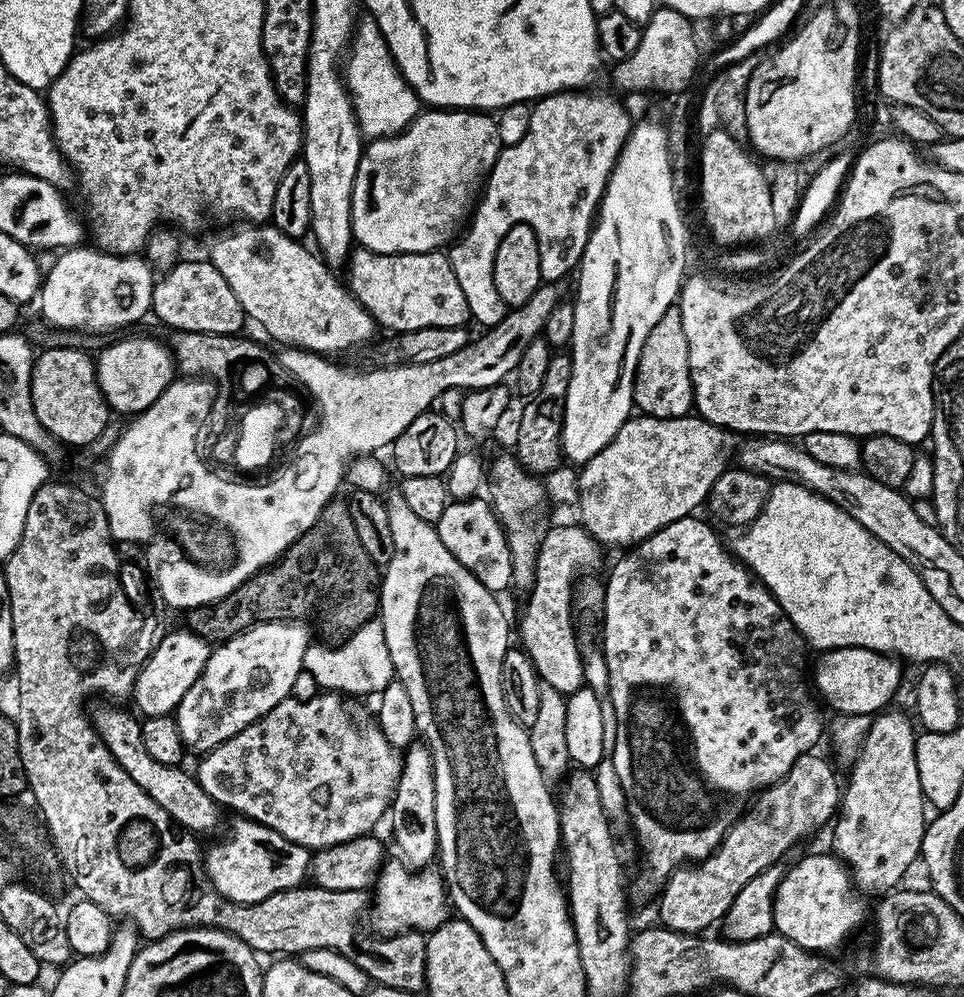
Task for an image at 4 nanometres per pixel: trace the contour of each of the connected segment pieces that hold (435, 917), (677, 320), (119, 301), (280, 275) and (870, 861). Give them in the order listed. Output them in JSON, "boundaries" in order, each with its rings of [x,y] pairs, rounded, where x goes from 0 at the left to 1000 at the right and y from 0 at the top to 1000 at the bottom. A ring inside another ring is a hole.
{"boundaries":[[[[404,862],[395,870],[388,884],[390,899],[388,895],[384,903],[385,919],[387,918],[385,930],[394,937],[410,937],[424,933],[443,937],[466,922],[467,904],[463,884],[455,874],[427,874],[421,870],[418,862],[410,862]]],[[[697,308],[683,319],[683,327],[674,331],[670,347],[662,359],[658,405],[667,416],[688,421],[715,416],[719,412],[718,380],[716,379],[716,351],[712,351],[712,335],[707,332],[707,315]]],[[[80,247],[61,254],[53,262],[53,268],[45,274],[39,306],[45,324],[58,331],[70,331],[84,335],[105,335],[115,329],[129,329],[132,325],[141,325],[150,316],[155,316],[158,307],[158,286],[160,274],[154,263],[144,256],[119,257],[117,253],[105,253],[99,247]]],[[[245,223],[242,225],[245,226],[243,226],[242,229],[234,230],[233,233],[221,243],[220,250],[214,253],[214,257],[226,271],[226,275],[230,275],[230,279],[234,279],[239,291],[243,291],[243,296],[247,299],[247,303],[251,307],[254,318],[256,318],[260,324],[262,321],[276,336],[283,337],[283,339],[290,344],[290,347],[313,349],[317,350],[320,353],[331,353],[333,355],[344,355],[342,353],[360,353],[361,355],[373,349],[374,346],[385,345],[391,340],[392,326],[389,319],[369,302],[368,297],[365,296],[364,292],[362,292],[354,282],[354,286],[349,282],[349,275],[345,273],[345,270],[341,269],[323,248],[320,250],[318,247],[315,246],[315,243],[305,241],[297,235],[293,235],[290,231],[283,229],[281,224],[278,223]]],[[[914,713],[901,725],[888,760],[883,763],[884,775],[880,778],[880,786],[878,782],[874,787],[869,817],[865,822],[867,836],[863,839],[863,847],[867,850],[866,858],[880,872],[887,890],[893,896],[920,897],[935,886],[933,883],[945,873],[946,866],[954,863],[954,850],[961,829],[961,817],[959,818],[961,803],[949,764],[949,744],[952,734],[944,718],[942,723],[940,715],[925,713]]]]}

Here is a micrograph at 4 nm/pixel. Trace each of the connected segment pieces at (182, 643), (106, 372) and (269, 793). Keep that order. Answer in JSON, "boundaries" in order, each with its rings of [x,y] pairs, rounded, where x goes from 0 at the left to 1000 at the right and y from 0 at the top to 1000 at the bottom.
{"boundaries":[[[[190,632],[190,634],[174,634],[165,639],[164,645],[159,649],[158,657],[145,672],[139,691],[140,713],[146,719],[172,718],[182,715],[184,708],[189,704],[193,692],[205,684],[214,664],[218,660],[221,647],[203,634]]],[[[133,337],[113,349],[105,348],[99,358],[100,378],[117,414],[150,413],[180,380],[180,362],[175,346],[158,337]]],[[[336,692],[321,702],[300,700],[288,704],[288,708],[284,708],[284,712],[280,712],[272,721],[263,723],[259,728],[255,728],[255,732],[243,736],[243,740],[230,744],[222,752],[211,755],[206,759],[207,767],[201,770],[203,782],[210,788],[210,792],[214,792],[214,796],[218,796],[218,800],[222,800],[224,805],[233,811],[242,810],[245,816],[248,816],[250,819],[268,824],[272,828],[293,837],[293,841],[297,841],[306,847],[311,847],[321,853],[351,849],[352,847],[363,845],[372,839],[383,838],[387,834],[386,829],[397,818],[399,821],[404,817],[407,809],[407,798],[411,794],[411,785],[415,779],[416,772],[419,771],[419,764],[412,750],[405,744],[400,744],[393,726],[383,724],[383,726],[378,726],[372,730],[365,723],[365,714],[357,707],[357,702],[358,699],[354,695]]]]}

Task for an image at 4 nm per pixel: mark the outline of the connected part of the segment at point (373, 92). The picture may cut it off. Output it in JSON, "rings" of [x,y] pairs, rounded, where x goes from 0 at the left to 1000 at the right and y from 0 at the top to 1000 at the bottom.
{"rings":[[[385,18],[374,19],[366,31],[363,47],[360,49],[359,59],[355,64],[355,79],[361,95],[365,97],[365,109],[369,111],[369,121],[373,127],[374,137],[381,138],[383,141],[395,140],[398,136],[412,136],[438,111],[436,97],[419,81],[415,67],[405,54],[402,43],[398,41],[396,30]]]}

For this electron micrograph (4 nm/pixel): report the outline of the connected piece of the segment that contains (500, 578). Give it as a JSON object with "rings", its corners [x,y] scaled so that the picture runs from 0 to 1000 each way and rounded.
{"rings":[[[505,501],[469,502],[463,512],[459,512],[459,520],[450,529],[463,552],[467,552],[467,556],[471,556],[471,560],[475,560],[475,564],[479,564],[479,568],[483,568],[483,572],[488,572],[488,576],[492,576],[492,580],[504,588],[504,592],[511,596],[528,593],[531,585],[529,548],[515,513]]]}

